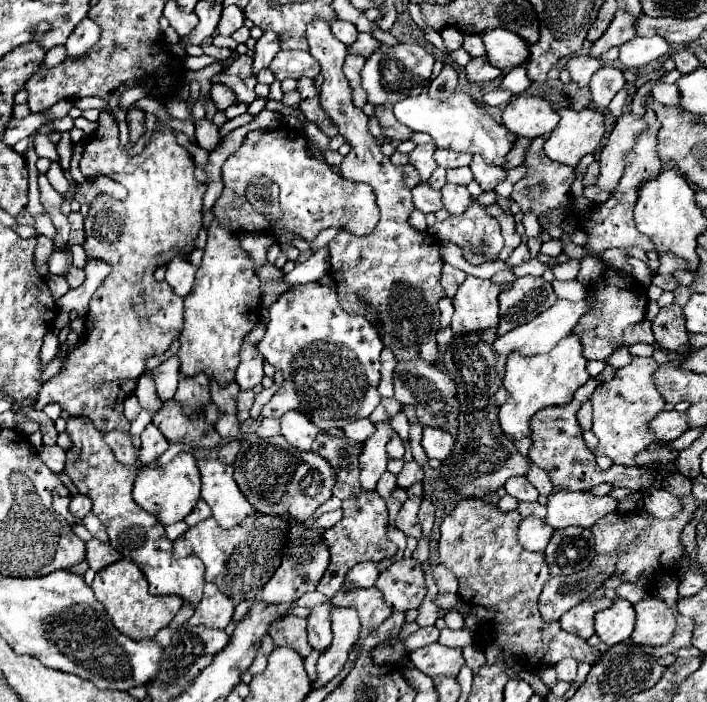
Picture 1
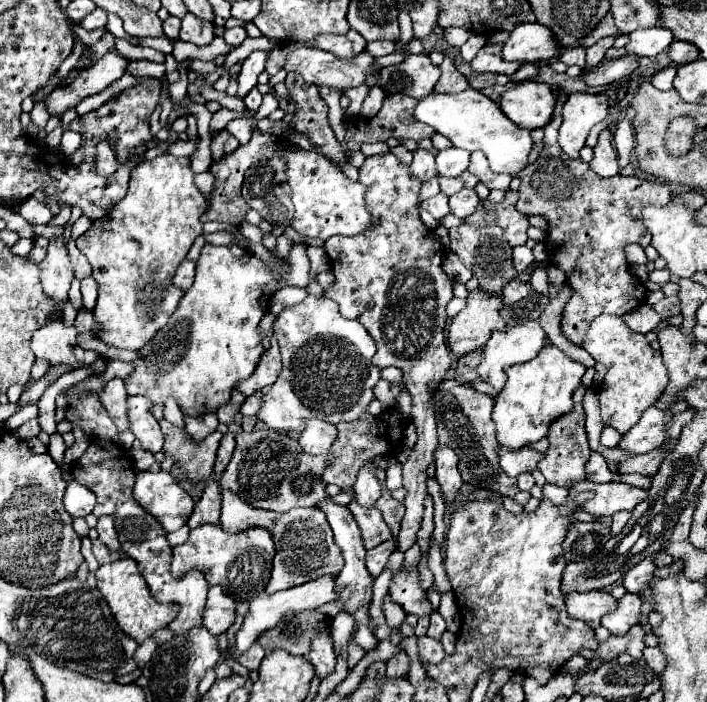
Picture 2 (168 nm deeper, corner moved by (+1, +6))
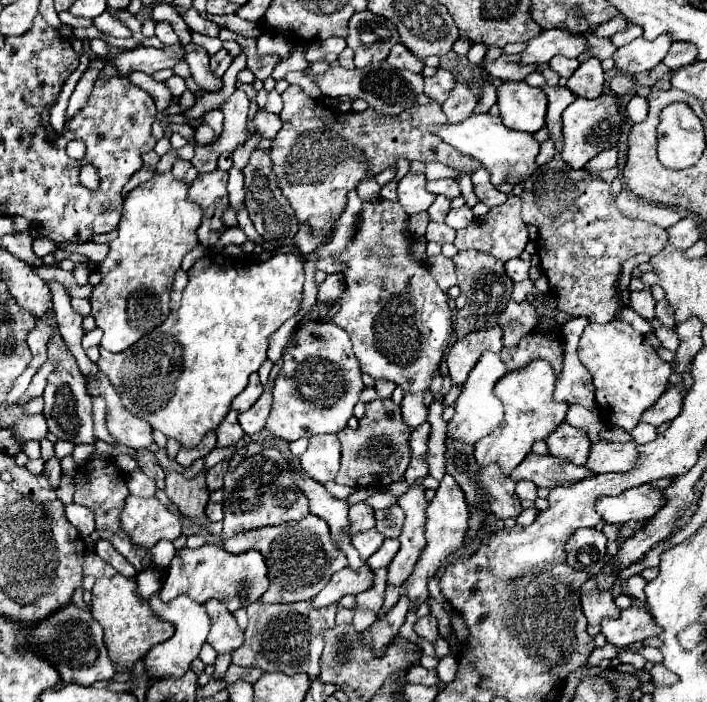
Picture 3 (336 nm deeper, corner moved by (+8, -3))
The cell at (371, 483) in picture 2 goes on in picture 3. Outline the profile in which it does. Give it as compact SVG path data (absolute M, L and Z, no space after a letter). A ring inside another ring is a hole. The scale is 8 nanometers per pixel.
M360 501L350 507L348 519L350 519L350 535L364 531L364 529L372 529L374 527L374 509L370 505L366 505L364 501Z

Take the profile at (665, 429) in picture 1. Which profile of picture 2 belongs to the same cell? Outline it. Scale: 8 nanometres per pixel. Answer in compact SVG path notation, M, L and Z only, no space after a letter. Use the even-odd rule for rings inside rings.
M655 406L647 408L641 420L621 438L617 446L631 454L647 454L659 448L665 442L665 424L671 418L673 414L667 414Z

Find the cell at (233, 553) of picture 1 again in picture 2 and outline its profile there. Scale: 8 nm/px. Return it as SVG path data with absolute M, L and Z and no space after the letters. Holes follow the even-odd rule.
M203 524L189 532L189 540L185 544L173 548L171 574L175 578L181 578L189 570L199 570L211 586L219 584L223 592L235 602L249 602L251 598L255 598L255 594L267 588L273 556L273 538L265 528L251 528L239 534L227 534L217 524Z

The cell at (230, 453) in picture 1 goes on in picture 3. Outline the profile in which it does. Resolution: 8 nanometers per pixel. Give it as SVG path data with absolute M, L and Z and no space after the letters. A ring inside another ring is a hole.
M220 461L218 465L214 465L212 469L206 471L206 485L208 485L210 491L216 491L216 489L222 487L224 471L228 471L228 461Z

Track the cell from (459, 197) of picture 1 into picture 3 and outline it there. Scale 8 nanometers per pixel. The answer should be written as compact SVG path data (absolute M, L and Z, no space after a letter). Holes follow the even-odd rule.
M462 205L458 209L450 209L448 215L446 215L446 225L452 227L452 229L464 229L468 227L468 223L474 219L472 211L468 205Z

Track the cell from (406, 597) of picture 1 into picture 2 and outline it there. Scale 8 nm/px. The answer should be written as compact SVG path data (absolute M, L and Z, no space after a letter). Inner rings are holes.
M401 570L401 572L393 574L389 592L393 596L393 602L401 604L407 614L415 614L415 616L431 616L433 614L433 606L427 600L427 594L419 586L417 570L411 570L411 572Z

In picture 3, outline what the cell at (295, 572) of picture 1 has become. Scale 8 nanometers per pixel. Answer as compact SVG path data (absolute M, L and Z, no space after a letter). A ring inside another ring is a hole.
M308 515L302 521L292 521L278 527L260 527L260 529L238 533L234 537L222 539L222 547L228 553L256 549L264 555L268 567L268 579L270 579L268 591L260 597L260 601L264 603L308 601L312 599L312 595L322 591L322 587L336 571L348 565L346 555L342 551L336 551L334 543L330 541L328 525L324 523L324 519L316 515Z

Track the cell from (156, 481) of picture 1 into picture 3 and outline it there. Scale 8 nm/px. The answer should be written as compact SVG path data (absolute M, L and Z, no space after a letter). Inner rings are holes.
M128 495L122 511L122 523L124 529L128 529L128 535L132 535L132 541L148 549L160 539L174 541L182 533L182 517L168 511L168 507L156 497Z

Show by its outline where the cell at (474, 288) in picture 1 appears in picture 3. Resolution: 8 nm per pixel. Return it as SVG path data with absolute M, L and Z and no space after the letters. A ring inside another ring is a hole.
M488 327L488 329L476 329L470 331L466 337L458 339L448 355L446 363L450 369L450 377L454 385L464 385L464 379L468 377L468 371L476 365L482 351L500 351L502 349L502 329L500 327Z

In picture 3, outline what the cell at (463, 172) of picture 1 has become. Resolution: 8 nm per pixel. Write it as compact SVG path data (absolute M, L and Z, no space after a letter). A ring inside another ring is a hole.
M436 195L434 203L432 203L430 209L428 209L428 215L430 215L430 219L434 219L434 221L444 221L448 209L450 209L450 199L444 199L444 195Z

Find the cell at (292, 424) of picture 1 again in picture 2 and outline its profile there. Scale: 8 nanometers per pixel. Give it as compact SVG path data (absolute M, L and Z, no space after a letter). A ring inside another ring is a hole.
M317 418L307 420L305 424L307 426L299 438L299 446L303 448L303 452L311 456L327 454L331 450L331 444L337 440L337 428Z

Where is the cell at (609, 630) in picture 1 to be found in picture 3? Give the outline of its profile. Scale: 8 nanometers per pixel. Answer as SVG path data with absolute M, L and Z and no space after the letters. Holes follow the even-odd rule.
M632 605L620 613L618 619L604 619L602 621L602 635L608 643L616 647L626 647L636 641L644 641L652 637L652 617L648 615L646 607Z

